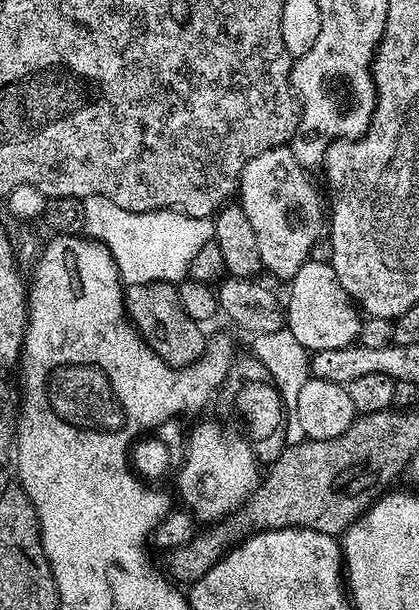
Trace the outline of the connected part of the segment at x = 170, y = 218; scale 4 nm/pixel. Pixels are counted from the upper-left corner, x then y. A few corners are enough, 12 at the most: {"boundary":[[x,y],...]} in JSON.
{"boundary":[[85,197],[125,286],[185,280],[212,217]]}

